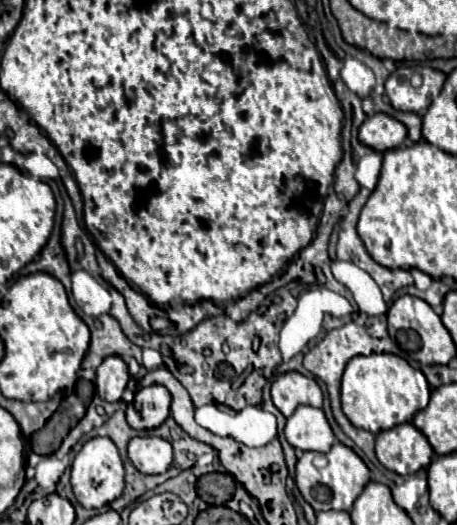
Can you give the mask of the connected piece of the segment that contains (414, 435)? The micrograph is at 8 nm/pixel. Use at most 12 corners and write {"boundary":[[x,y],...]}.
{"boundary":[[415,425],[377,435],[377,459],[397,475],[431,463],[433,449]]}

